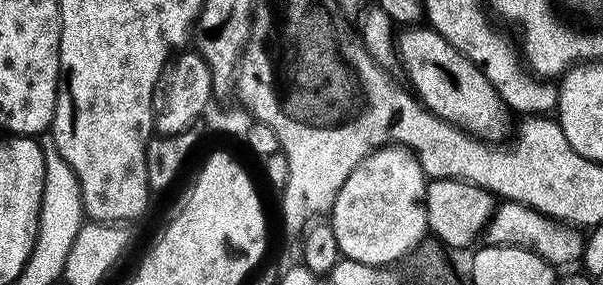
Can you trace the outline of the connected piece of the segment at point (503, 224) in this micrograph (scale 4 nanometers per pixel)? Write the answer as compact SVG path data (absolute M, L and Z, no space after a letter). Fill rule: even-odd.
M508 201L498 202L494 206L493 215L484 229L483 239L491 247L522 247L534 251L557 269L565 269L561 267L568 263L576 264L585 248L585 235L578 228L568 223L560 223L557 219L547 217L522 203Z

